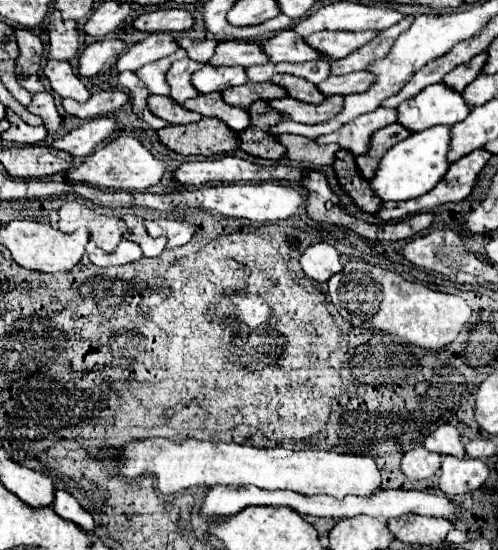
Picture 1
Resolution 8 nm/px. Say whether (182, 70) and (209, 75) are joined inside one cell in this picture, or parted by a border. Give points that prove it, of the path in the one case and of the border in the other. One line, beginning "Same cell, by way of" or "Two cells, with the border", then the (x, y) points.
Two cells, with the border (200, 94), (200, 91), (197, 91), (192, 84), (192, 76), (193, 73), (203, 68), (203, 64)

